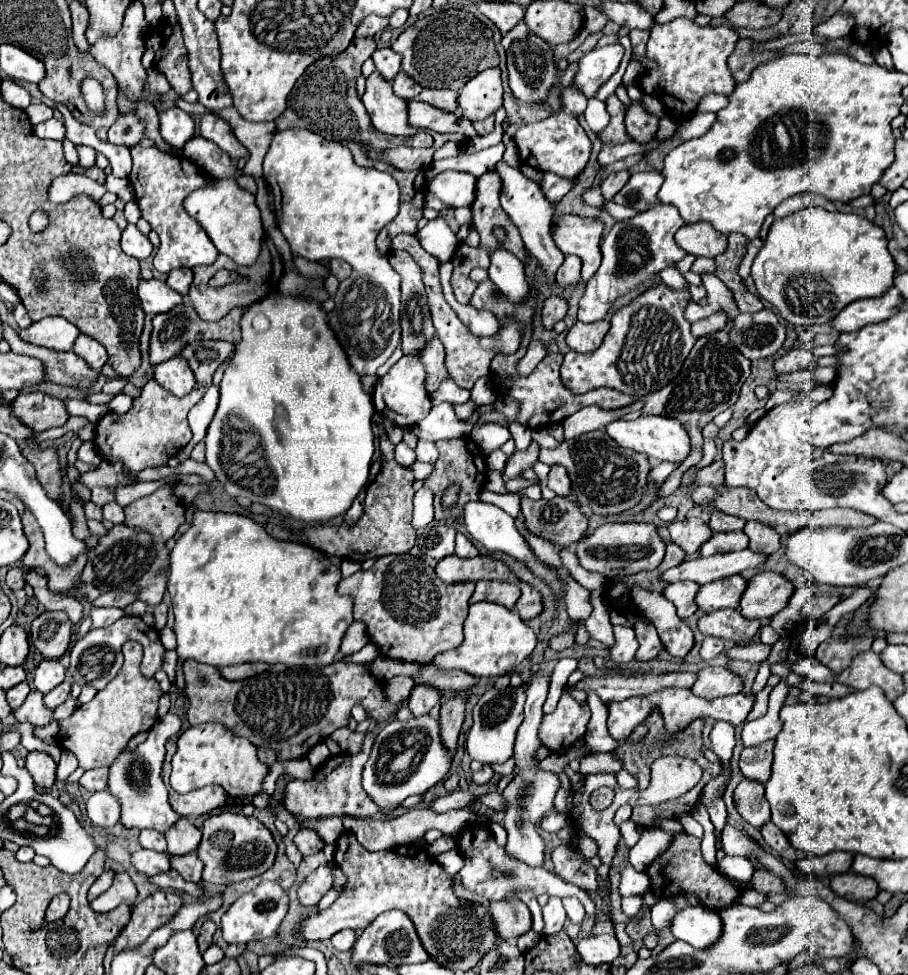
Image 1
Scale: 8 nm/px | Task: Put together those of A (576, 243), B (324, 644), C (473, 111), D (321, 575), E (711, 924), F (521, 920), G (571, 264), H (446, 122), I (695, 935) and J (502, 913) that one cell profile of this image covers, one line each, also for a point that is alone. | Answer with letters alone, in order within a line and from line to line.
A
B D
C
E I
F J
G
H

